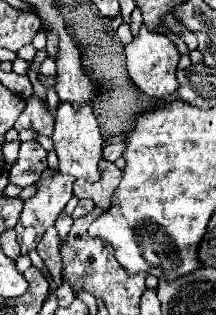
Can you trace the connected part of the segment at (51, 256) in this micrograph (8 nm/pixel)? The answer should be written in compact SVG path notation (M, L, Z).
M49 228L45 232L45 236L41 238L41 242L37 244L37 254L43 258L45 266L49 268L49 274L53 278L53 282L57 286L63 284L63 278L61 278L61 256L59 256L59 234L57 234L57 228Z

